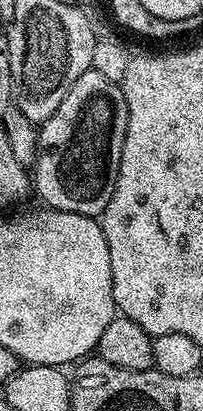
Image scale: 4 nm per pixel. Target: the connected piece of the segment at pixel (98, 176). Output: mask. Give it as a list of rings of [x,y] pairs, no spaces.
[[[89,68],[69,87],[61,107],[38,126],[39,150],[33,170],[33,189],[48,209],[98,218],[117,183],[121,147],[127,130],[127,104],[122,88]]]

